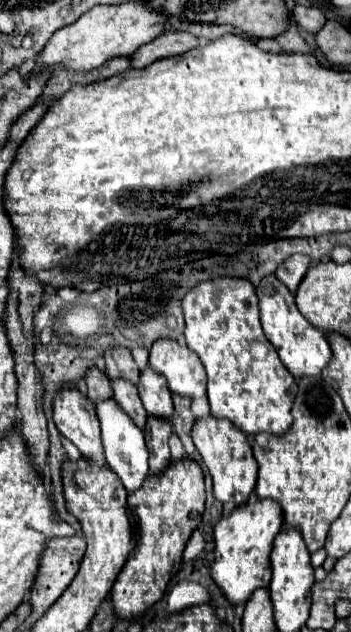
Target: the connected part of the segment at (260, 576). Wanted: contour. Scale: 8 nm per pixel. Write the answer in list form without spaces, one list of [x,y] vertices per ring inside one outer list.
[[[271,501],[245,503],[215,527],[215,561],[209,567],[211,579],[221,587],[231,605],[245,605],[255,589],[267,589],[271,583],[271,549],[283,525],[279,505]]]

